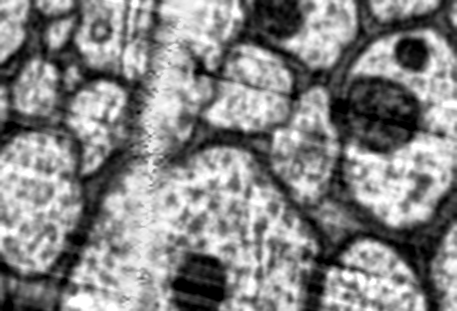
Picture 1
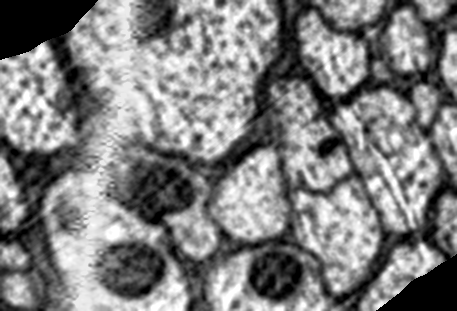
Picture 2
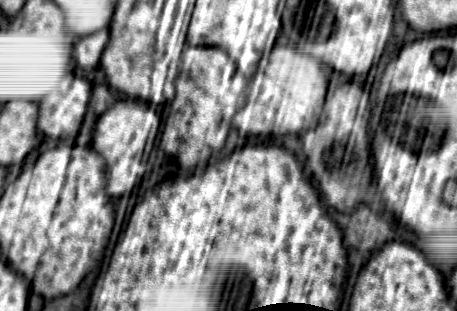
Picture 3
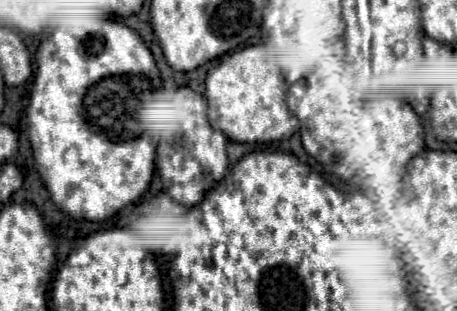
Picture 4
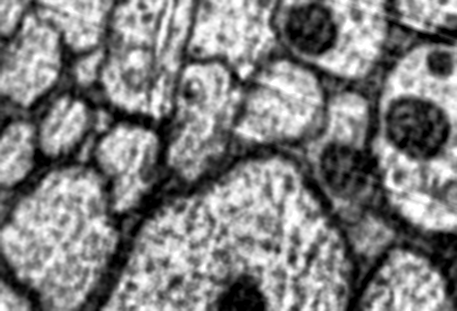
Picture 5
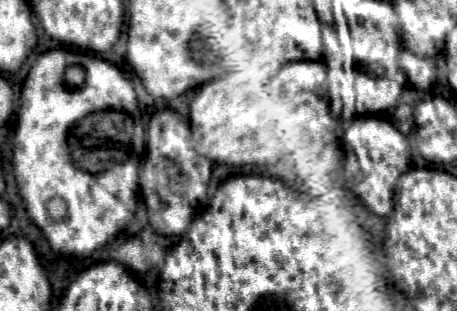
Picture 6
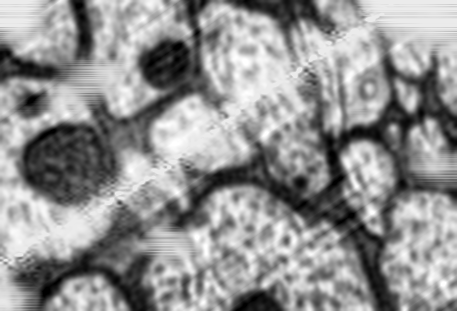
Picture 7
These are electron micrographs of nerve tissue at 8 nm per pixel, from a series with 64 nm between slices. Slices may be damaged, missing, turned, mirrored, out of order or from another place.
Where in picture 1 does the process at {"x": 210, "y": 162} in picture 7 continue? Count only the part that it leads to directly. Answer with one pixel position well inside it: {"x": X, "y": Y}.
{"x": 254, "y": 93}

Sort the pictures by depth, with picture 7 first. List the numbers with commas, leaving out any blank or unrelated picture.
7, 4, 1, 6, 3, 5, 2

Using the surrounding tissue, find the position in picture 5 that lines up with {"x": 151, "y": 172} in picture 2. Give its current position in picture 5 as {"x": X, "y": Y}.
{"x": 342, "y": 188}

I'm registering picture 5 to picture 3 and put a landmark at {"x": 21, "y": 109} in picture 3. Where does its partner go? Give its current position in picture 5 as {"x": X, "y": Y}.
{"x": 20, "y": 131}

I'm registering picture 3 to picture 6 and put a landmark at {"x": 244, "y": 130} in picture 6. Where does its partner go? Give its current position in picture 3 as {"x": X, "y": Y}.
{"x": 273, "y": 104}

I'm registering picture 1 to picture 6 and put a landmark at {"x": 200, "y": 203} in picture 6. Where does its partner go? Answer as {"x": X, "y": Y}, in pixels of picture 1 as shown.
{"x": 279, "y": 172}

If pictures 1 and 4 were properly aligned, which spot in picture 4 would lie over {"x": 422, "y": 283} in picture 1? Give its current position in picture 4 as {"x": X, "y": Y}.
{"x": 60, "y": 271}

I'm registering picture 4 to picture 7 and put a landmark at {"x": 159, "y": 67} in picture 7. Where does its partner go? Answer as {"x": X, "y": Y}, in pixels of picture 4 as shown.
{"x": 223, "y": 20}

